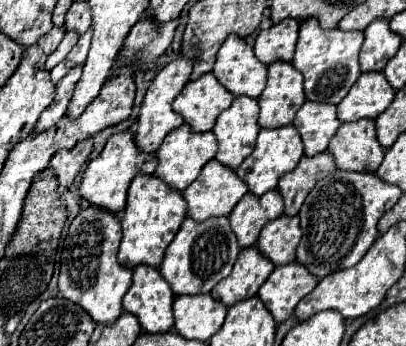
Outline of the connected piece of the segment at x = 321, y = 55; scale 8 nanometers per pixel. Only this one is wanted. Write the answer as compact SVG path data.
M306 19L300 25L300 37L292 65L304 75L304 93L308 101L338 105L348 95L348 91L362 73L358 65L358 51L362 39L362 31L344 33L340 29L320 29L316 19Z

